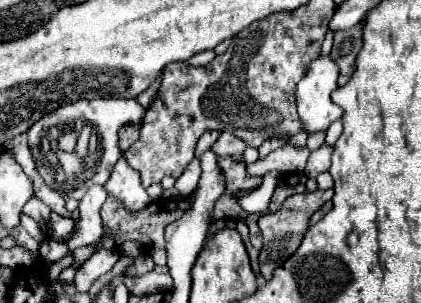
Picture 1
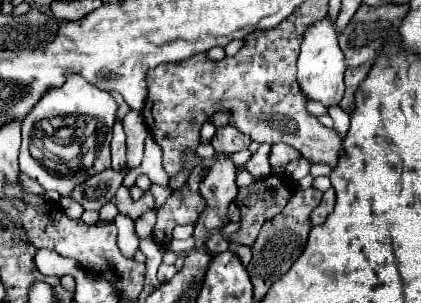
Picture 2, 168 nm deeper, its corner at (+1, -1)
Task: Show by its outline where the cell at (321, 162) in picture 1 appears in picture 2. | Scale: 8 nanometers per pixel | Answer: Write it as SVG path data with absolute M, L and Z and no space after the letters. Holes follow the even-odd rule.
M330 106L330 108L328 108L328 114L330 114L332 120L334 120L334 130L336 130L340 136L344 136L344 134L348 132L348 126L350 126L348 114L346 114L340 106Z

